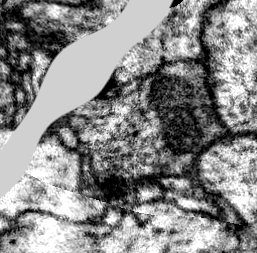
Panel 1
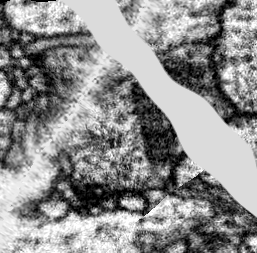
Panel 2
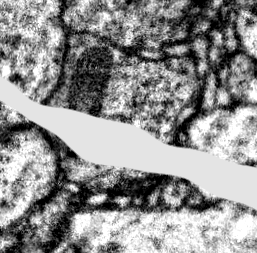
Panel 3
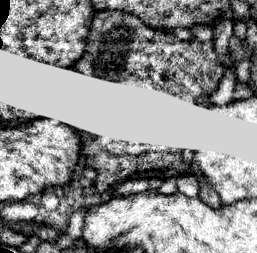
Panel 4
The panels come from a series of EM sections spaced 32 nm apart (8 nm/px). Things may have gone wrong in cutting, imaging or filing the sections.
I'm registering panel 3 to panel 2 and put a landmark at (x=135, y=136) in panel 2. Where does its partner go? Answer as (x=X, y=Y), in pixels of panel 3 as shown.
(x=110, y=96)

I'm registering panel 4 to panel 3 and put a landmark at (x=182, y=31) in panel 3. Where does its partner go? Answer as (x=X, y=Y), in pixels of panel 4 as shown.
(x=207, y=12)

